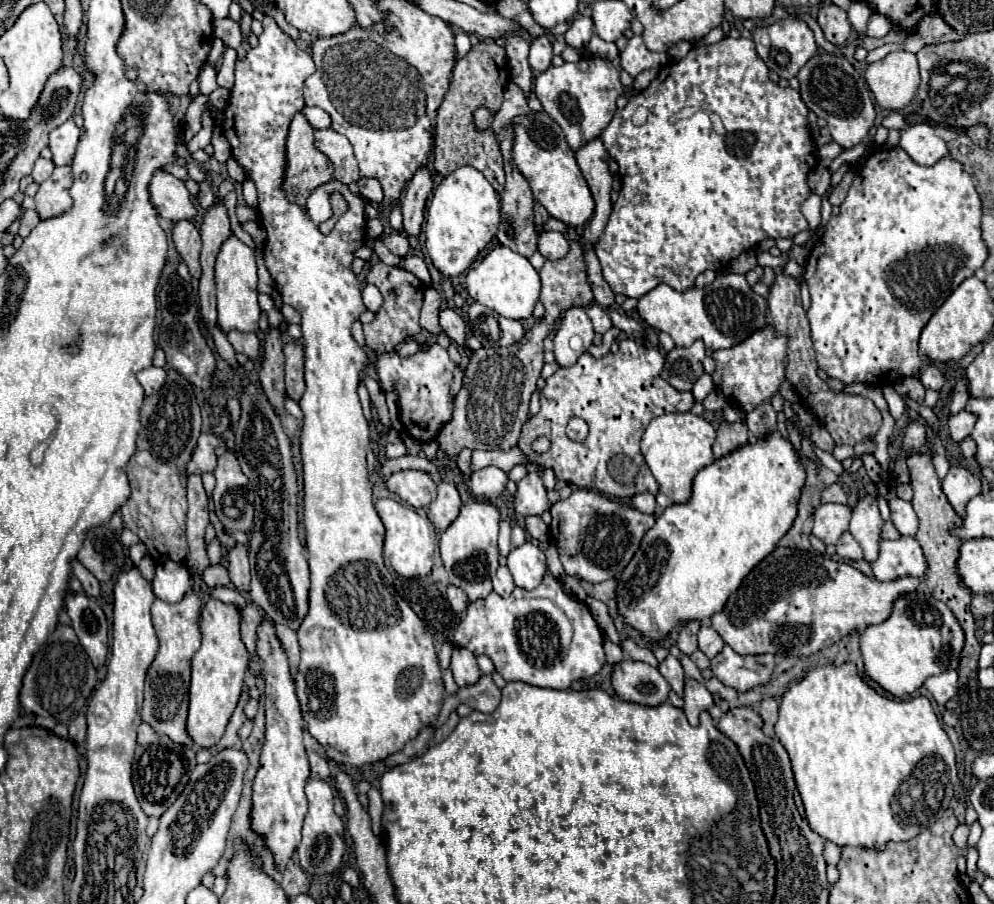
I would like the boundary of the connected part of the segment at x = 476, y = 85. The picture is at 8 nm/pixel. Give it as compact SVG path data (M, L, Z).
M482 41L480 45L472 47L470 53L456 61L452 71L452 81L448 93L438 107L436 115L436 137L434 137L434 169L440 175L448 175L460 165L472 165L488 177L490 185L496 191L504 187L504 169L502 169L502 153L498 139L492 131L476 131L472 121L472 111L478 105L486 105L492 111L498 111L502 105L504 85L508 83L508 69L506 69L506 53L494 41Z

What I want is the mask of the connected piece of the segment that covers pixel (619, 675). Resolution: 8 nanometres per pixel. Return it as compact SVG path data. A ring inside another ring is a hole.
M624 659L614 667L612 685L620 699L644 707L658 707L666 703L670 693L670 685L658 669L632 659Z

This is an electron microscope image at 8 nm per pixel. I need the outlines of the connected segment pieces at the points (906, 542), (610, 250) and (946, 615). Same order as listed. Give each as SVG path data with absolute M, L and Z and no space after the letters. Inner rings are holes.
M900 537L898 541L880 543L880 555L872 563L872 571L878 581L894 581L898 577L924 579L928 565L918 541L912 541L912 537Z
M726 37L726 39L722 39L720 43L714 43L714 45L704 45L704 47L690 49L690 53L684 59L680 59L674 65L668 67L666 77L656 77L650 83L648 89L644 89L642 93L632 97L624 109L616 111L614 119L610 121L610 125L602 133L602 143L604 143L606 151L608 151L608 155L612 159L616 159L616 163L620 165L622 189L618 193L618 199L616 199L614 207L612 207L612 215L610 215L610 219L606 223L604 237L596 243L596 255L598 255L600 263L602 263L604 279L608 281L608 285L612 287L614 293L624 293L626 297L636 297L638 299L638 297L646 295L650 289L654 289L658 283L666 283L676 291L688 291L694 285L694 281L696 281L696 277L700 273L704 273L706 269L712 269L712 271L726 269L732 259L736 259L744 251L754 249L760 241L764 241L764 239L780 239L780 237L794 237L796 233L808 229L808 221L800 213L800 205L810 195L808 173L812 169L816 169L816 147L812 143L810 129L808 129L808 107L802 103L800 93L796 89L780 87L778 83L774 83L768 77L768 73L770 73L770 69L758 57L752 39ZM640 105L650 109L650 117L648 117L648 123L644 127L632 125L632 113ZM686 107L692 107L694 115L688 117L688 119L678 119L676 123L672 123L672 117L678 115Z
M926 585L900 595L892 605L890 617L878 625L868 625L860 635L864 673L894 697L908 697L928 677L958 669L962 645L964 631L960 623L942 601L930 595Z

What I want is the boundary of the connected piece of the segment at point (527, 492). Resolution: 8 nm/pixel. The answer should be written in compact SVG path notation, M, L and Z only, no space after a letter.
M530 471L518 483L518 491L514 495L514 505L516 505L516 511L524 517L542 515L546 509L550 509L548 493L546 493L546 487L544 487L538 471Z

